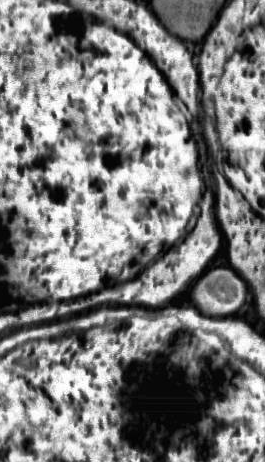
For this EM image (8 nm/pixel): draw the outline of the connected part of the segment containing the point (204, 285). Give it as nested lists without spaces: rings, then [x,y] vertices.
[[[214,267],[192,287],[192,303],[206,317],[234,315],[248,297],[248,285],[228,267]]]

